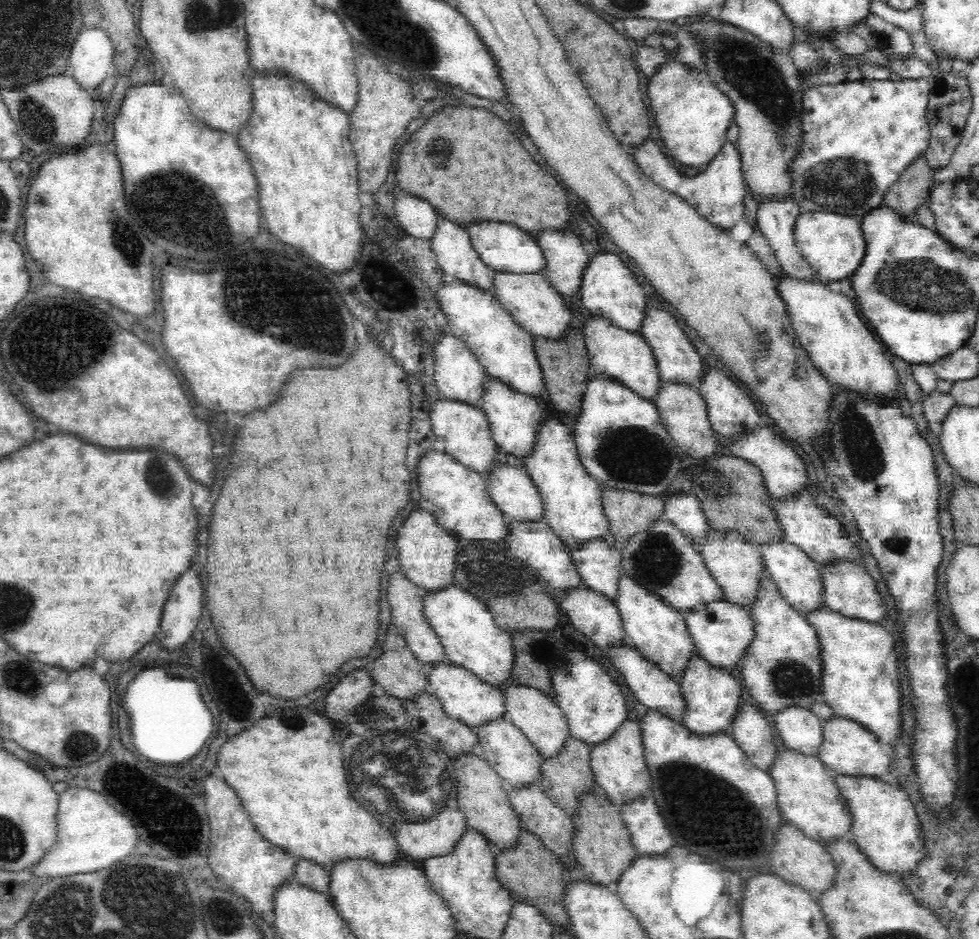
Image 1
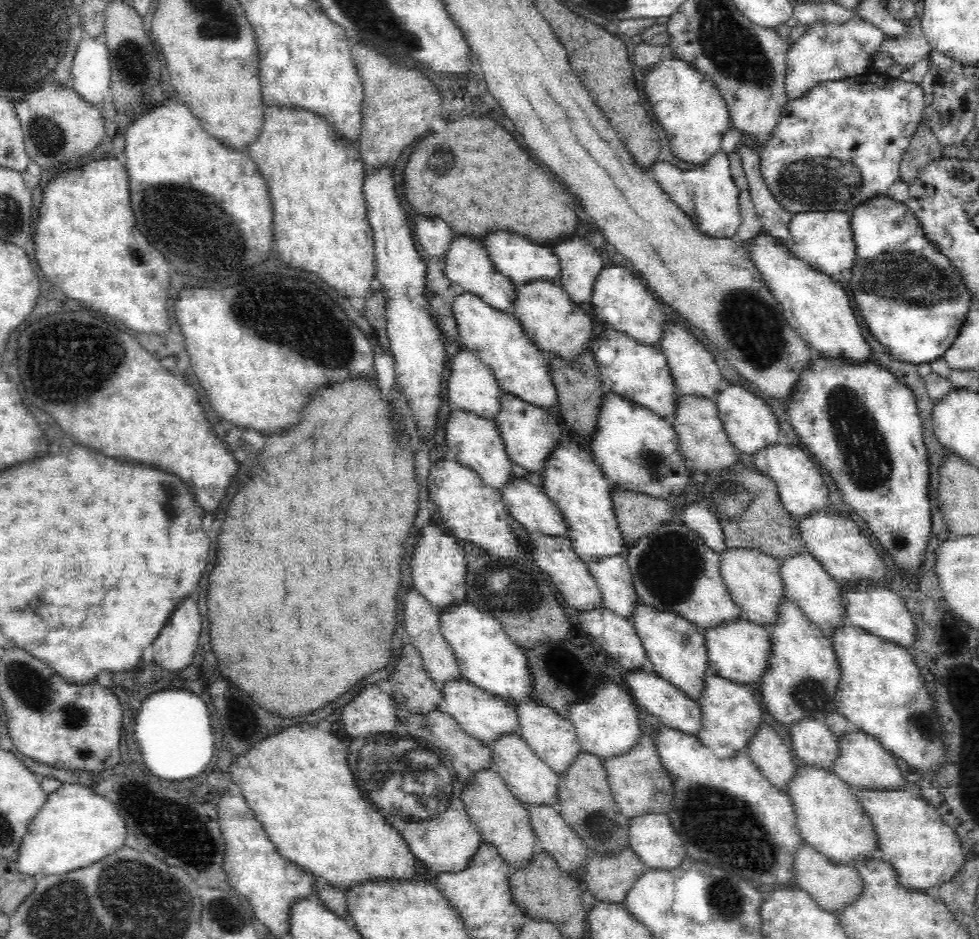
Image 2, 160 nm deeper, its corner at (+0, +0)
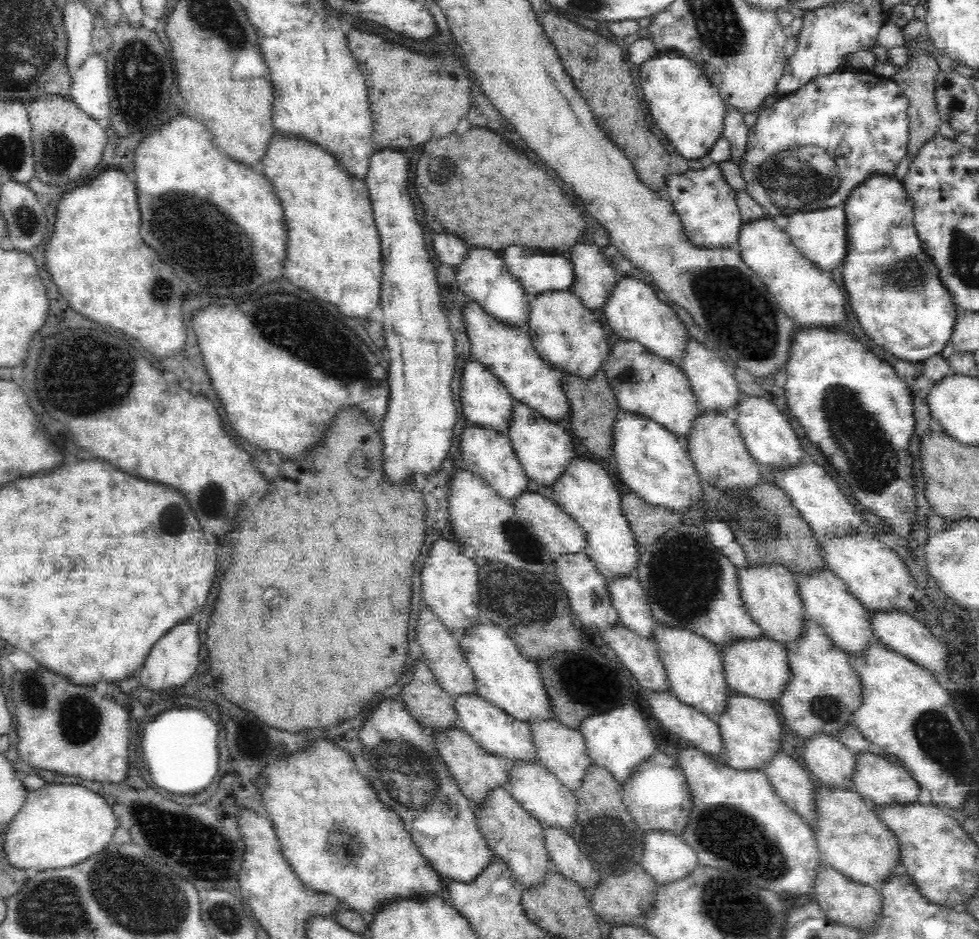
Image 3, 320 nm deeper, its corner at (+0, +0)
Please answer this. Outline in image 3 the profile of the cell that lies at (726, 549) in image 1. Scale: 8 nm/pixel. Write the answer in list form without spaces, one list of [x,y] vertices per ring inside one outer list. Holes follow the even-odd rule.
[[[748,563],[745,567],[735,567],[735,571],[736,585],[746,612],[754,619],[763,634],[783,644],[798,638],[804,612],[798,598],[796,574],[778,563]]]

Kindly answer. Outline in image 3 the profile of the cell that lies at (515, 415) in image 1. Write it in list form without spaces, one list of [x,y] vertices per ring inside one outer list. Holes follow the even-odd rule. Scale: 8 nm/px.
[[[513,399],[512,412],[507,429],[514,454],[528,480],[536,480],[545,490],[561,475],[563,468],[576,457],[573,440],[563,424],[548,420],[541,412]]]

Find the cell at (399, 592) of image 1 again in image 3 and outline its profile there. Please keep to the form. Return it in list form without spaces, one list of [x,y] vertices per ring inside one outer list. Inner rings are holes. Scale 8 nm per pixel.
[[[428,604],[420,606],[414,632],[416,632],[418,644],[420,644],[422,652],[424,652],[424,658],[426,658],[428,666],[442,690],[456,697],[462,693],[476,692],[474,675],[472,674],[470,665],[461,653],[460,647],[455,640],[455,635],[442,624],[438,615],[430,610]]]

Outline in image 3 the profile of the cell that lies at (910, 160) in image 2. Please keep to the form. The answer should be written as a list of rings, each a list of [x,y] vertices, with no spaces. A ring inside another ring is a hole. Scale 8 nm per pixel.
[[[908,48],[908,53],[912,55],[912,60],[906,68],[901,68],[896,74],[891,77],[891,80],[897,82],[901,86],[905,96],[908,97],[908,116],[909,116],[909,143],[907,146],[908,160],[912,162],[915,156],[918,156],[918,152],[934,139],[934,136],[939,134],[940,124],[942,124],[941,118],[937,111],[937,104],[935,101],[934,79],[936,73],[940,71],[937,62],[923,52],[915,52]]]

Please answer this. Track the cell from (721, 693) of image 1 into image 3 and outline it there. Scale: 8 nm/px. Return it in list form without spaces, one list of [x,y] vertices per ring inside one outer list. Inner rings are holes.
[[[729,691],[725,708],[718,716],[717,725],[722,746],[716,758],[735,769],[763,770],[767,760],[781,746],[782,724],[769,700],[749,697]]]

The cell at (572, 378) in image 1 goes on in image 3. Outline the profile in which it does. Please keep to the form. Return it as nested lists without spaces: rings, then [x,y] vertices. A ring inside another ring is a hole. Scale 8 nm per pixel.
[[[602,368],[591,377],[580,377],[562,374],[561,387],[569,402],[569,430],[582,446],[594,452],[600,458],[608,458],[610,454],[610,426],[615,421],[619,406],[610,388],[607,376]]]

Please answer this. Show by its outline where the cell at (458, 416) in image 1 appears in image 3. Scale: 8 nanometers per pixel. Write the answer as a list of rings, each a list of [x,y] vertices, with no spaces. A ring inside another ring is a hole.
[[[468,423],[468,428],[464,428],[460,434],[458,446],[460,458],[466,464],[466,468],[486,479],[500,497],[513,501],[516,496],[526,492],[528,478],[516,459],[508,436],[493,429],[483,428],[482,425]]]

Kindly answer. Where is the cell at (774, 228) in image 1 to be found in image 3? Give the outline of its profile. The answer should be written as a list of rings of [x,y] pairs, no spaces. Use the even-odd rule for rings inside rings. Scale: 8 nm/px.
[[[726,106],[724,119],[724,138],[728,139],[731,146],[731,161],[740,165],[746,158],[746,146],[748,146],[749,129],[744,123],[744,117],[737,110]]]

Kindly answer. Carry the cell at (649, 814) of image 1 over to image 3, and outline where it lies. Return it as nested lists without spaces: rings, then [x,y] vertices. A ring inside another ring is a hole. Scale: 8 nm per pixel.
[[[654,829],[643,832],[640,865],[658,885],[685,877],[697,865],[694,850],[678,833]]]

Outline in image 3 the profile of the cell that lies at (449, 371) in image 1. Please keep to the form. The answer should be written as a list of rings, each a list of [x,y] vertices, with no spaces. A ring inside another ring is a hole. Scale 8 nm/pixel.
[[[466,361],[462,366],[462,378],[460,378],[460,404],[462,404],[462,414],[468,423],[482,425],[483,428],[507,435],[512,403],[512,395],[490,369],[480,361]]]

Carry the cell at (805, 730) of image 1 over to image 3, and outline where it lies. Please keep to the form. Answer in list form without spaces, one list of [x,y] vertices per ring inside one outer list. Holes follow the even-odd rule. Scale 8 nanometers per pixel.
[[[818,732],[804,739],[801,763],[810,775],[832,787],[852,789],[850,775],[854,757],[834,735]]]

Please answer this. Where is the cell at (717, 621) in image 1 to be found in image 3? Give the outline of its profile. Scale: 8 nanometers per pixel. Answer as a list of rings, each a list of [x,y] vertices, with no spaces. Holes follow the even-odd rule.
[[[762,634],[750,639],[738,639],[718,646],[727,688],[737,694],[776,700],[789,677],[784,644]]]

